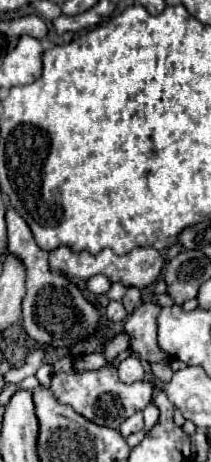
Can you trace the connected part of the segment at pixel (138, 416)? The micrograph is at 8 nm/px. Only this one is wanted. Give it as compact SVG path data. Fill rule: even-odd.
M135 413L133 417L129 417L127 421L121 423L119 433L121 433L123 437L129 437L131 433L137 433L137 431L141 431L141 429L143 429L143 413Z

